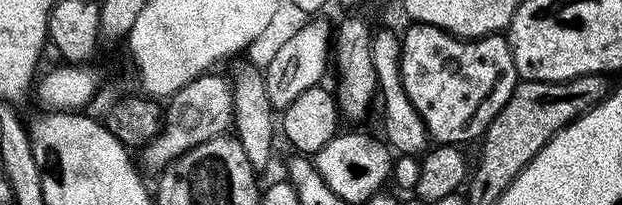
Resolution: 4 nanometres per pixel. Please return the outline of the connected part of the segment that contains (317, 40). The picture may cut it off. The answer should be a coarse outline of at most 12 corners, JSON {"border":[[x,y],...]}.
{"border":[[306,20],[264,66],[281,112],[319,85],[332,62],[332,26]]}

